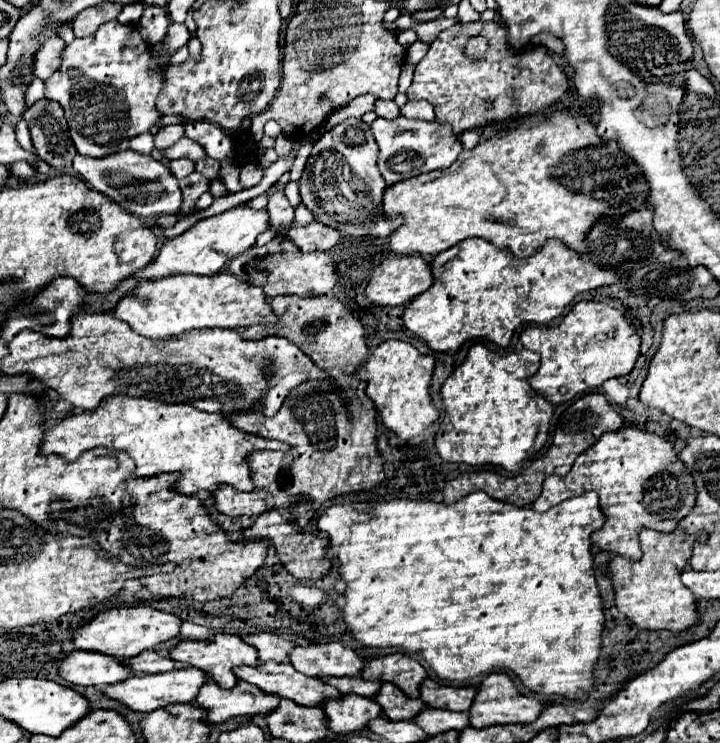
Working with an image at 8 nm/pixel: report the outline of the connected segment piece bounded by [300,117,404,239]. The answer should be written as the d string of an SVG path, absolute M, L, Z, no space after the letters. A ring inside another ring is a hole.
M350 117L330 131L326 131L314 145L308 165L300 177L300 197L302 203L310 209L316 221L336 227L342 235L352 237L390 237L392 229L400 227L404 221L386 221L382 195L384 195L384 179L376 167L378 147L370 125L362 119ZM306 173L310 181L316 183L316 191L324 193L320 197L306 197Z

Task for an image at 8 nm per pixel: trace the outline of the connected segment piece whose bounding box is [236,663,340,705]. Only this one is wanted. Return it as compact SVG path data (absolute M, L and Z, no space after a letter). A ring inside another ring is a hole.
M260 663L256 667L236 667L236 677L260 687L268 695L292 699L300 705L322 705L324 699L338 699L340 693L320 681L298 673L290 663Z

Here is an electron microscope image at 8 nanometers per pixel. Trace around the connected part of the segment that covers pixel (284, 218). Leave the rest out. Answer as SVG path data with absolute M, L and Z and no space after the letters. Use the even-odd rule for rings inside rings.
M270 187L268 189L268 213L270 213L270 219L272 219L272 231L278 233L278 227L284 225L284 227L290 227L292 221L294 221L294 209L292 205L288 203L286 195L282 189L278 187Z

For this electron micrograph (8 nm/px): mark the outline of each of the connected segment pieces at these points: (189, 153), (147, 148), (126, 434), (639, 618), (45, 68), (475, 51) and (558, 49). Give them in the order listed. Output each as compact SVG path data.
M184 137L184 139L180 139L178 143L174 143L172 147L168 147L168 151L160 151L166 159L180 159L180 157L186 157L186 159L192 159L192 161L198 161L198 159L202 159L202 157L206 157L206 153L204 153L204 149L198 145L198 143L194 143L194 141L190 141L188 137Z
M150 131L136 135L136 139L132 139L132 143L130 143L130 149L148 155L154 149L154 135Z
M112 395L98 409L70 415L62 423L48 429L44 435L44 443L42 443L40 451L44 455L56 453L56 455L72 461L84 449L92 449L92 447L100 447L100 445L128 451L132 455L132 459L136 461L136 475L140 475L140 477L152 477L152 475L160 475L160 473L180 473L182 477L176 485L176 491L180 491L180 493L184 491L186 495L198 493L202 489L212 491L214 487L218 487L222 483L232 485L238 491L252 491L254 483L250 479L250 473L252 473L250 465L246 461L248 455L252 451L260 451L260 449L274 449L274 451L288 451L290 449L288 443L268 441L264 437L236 429L232 425L232 421L222 413L204 413L204 411L200 411L192 405L184 405L184 403L174 405L174 403L160 403L160 401L130 397L130 395Z
M642 529L640 531L640 547L644 557L634 561L630 569L624 569L624 579L620 573L614 573L614 593L616 607L624 613L632 623L650 631L684 631L700 621L700 613L696 611L698 601L684 583L680 581L680 571L686 569L688 559L692 555L692 545L696 539L682 531L660 533Z
M60 37L46 39L34 55L34 77L46 81L62 63L64 41Z
M474 37L474 39L470 39L470 43L466 45L466 51L468 51L468 55L472 55L474 59L480 59L482 55L484 55L484 51L486 51L486 47L488 47L488 43L486 43L486 39L482 37Z
M541 33L534 36L531 38L530 43L533 45L543 45L559 55L562 55L565 50L562 41L549 33Z

